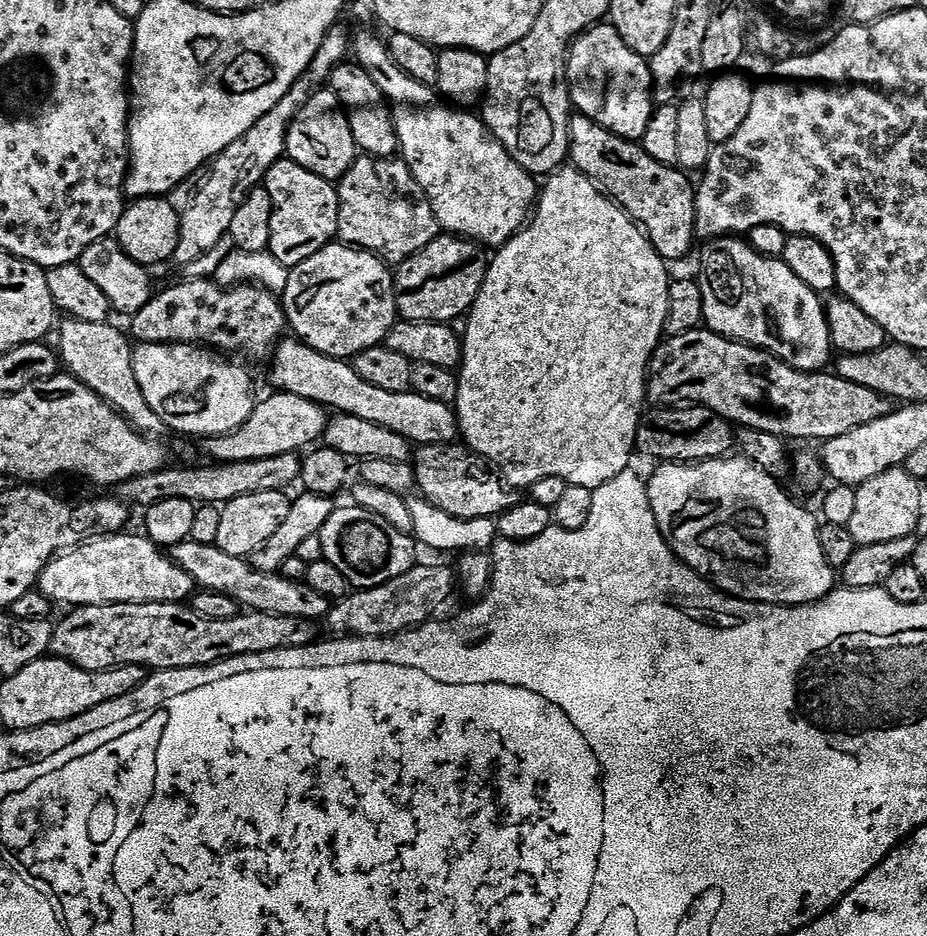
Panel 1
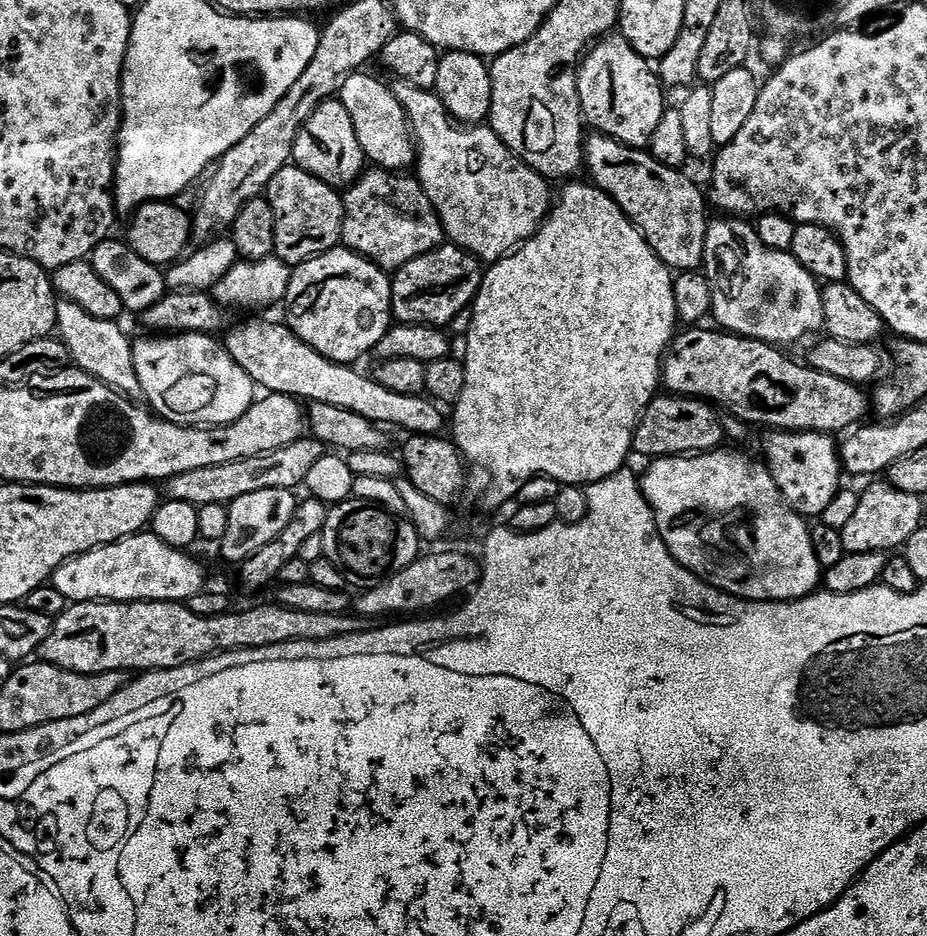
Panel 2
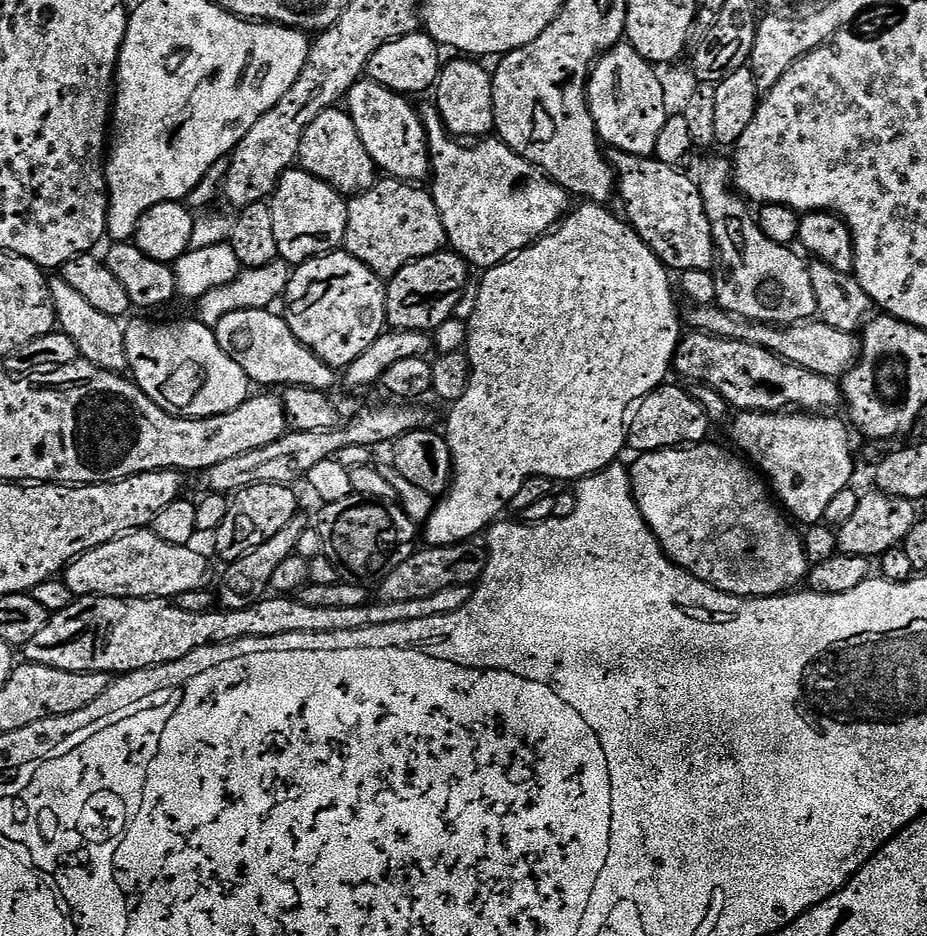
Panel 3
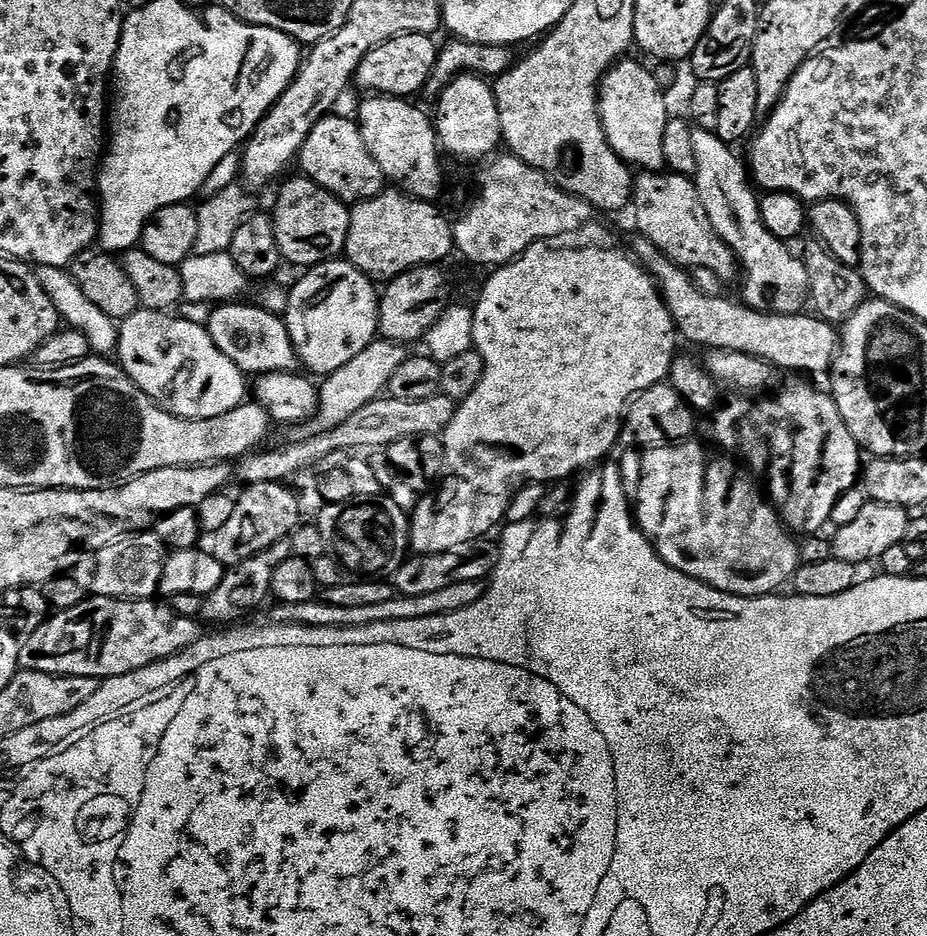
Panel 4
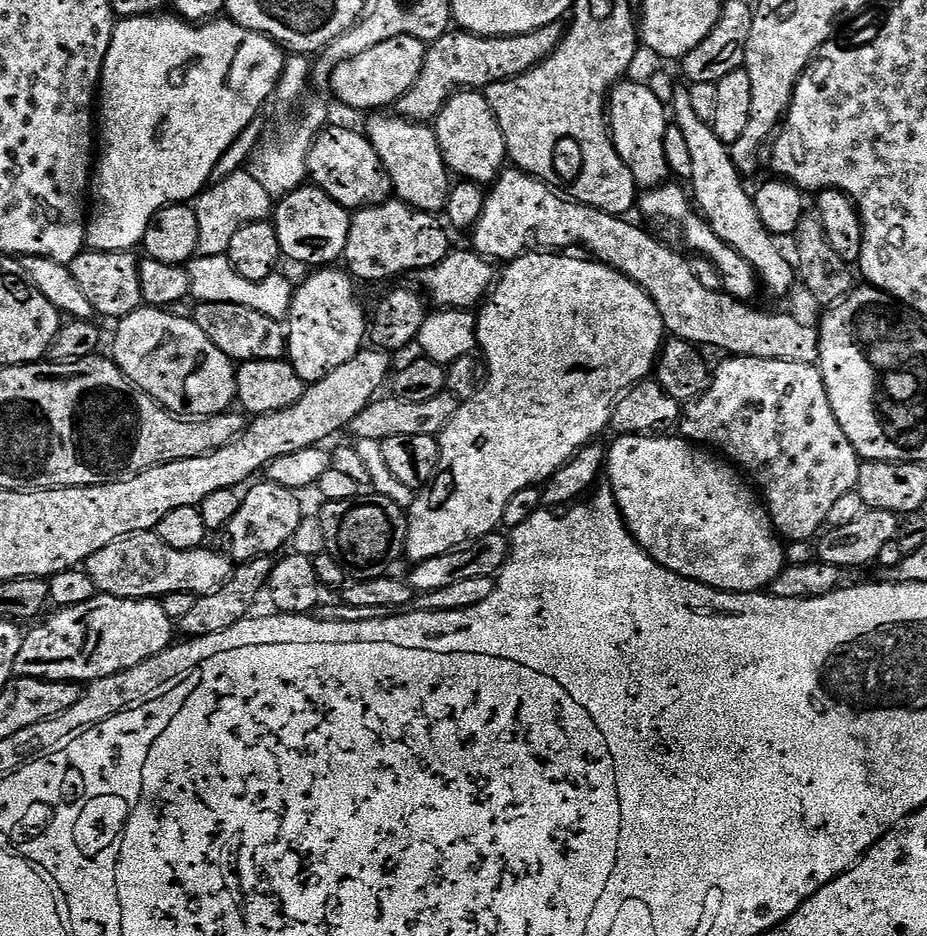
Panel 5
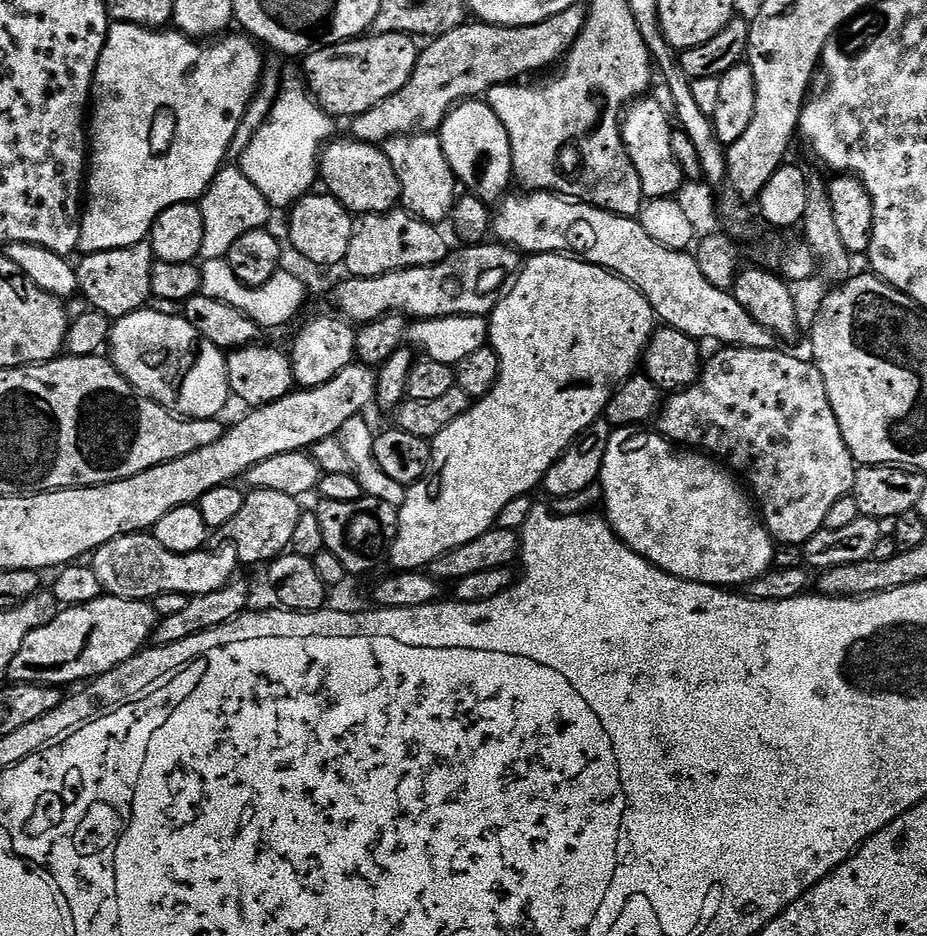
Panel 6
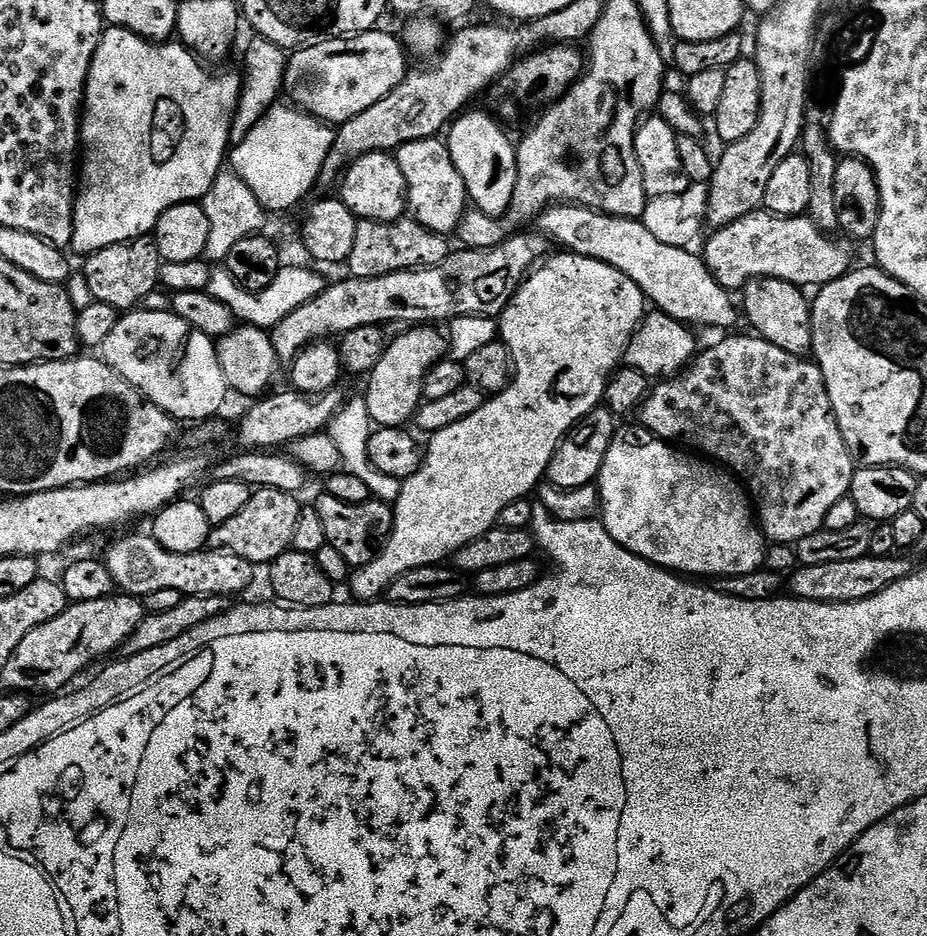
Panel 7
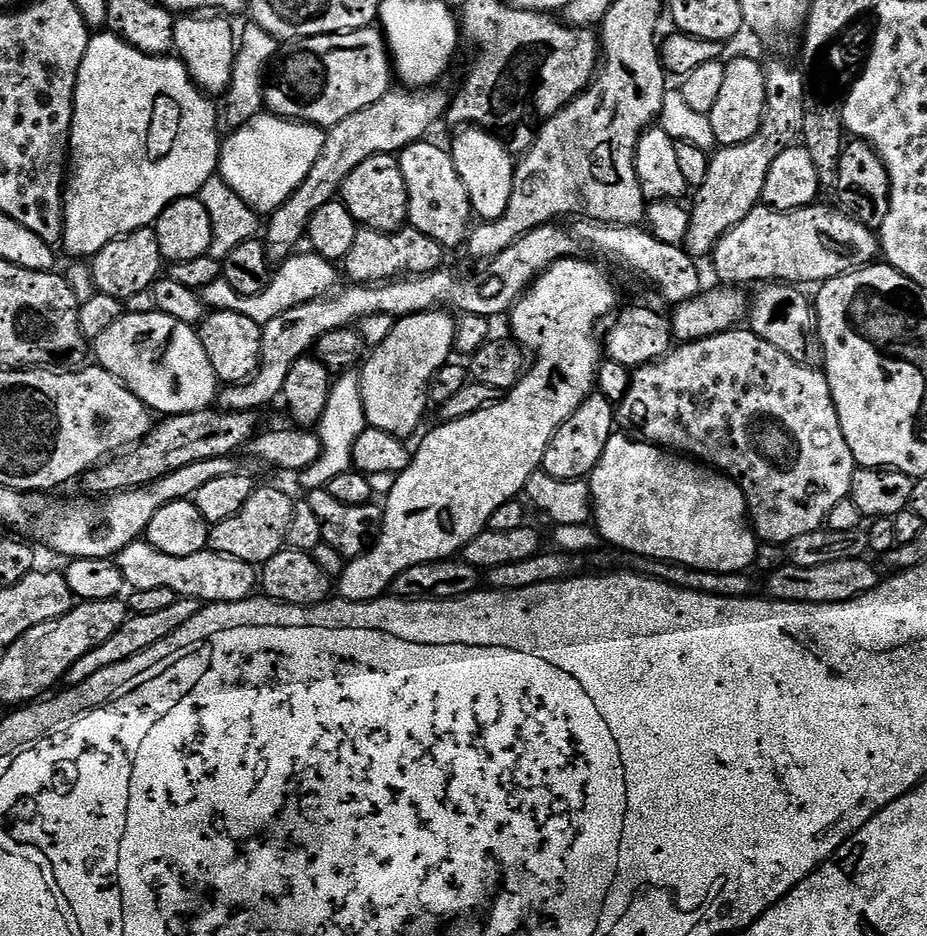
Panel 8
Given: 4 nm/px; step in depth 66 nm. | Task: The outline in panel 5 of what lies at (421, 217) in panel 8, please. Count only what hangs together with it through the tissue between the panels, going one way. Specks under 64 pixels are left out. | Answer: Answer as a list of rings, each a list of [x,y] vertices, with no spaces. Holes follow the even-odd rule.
[[[388,114],[369,115],[372,117],[368,120],[366,135],[374,146],[382,166],[388,171],[395,199],[420,212],[443,213],[453,195],[453,177],[442,158],[435,127],[424,122],[405,120],[403,116],[395,114],[384,115]]]

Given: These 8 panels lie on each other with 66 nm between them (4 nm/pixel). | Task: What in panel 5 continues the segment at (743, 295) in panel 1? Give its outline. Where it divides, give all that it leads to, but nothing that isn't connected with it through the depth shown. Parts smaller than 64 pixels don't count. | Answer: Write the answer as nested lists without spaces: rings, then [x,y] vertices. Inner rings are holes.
[[[687,87],[676,88],[670,105],[675,127],[686,134],[686,146],[690,146],[690,158],[694,161],[694,174],[690,178],[690,188],[694,193],[695,203],[708,225],[734,249],[750,266],[754,266],[765,289],[768,288],[776,296],[784,296],[797,283],[798,273],[793,261],[788,261],[780,253],[777,237],[762,226],[762,218],[758,218],[755,199],[744,189],[745,177],[734,166],[729,145],[718,138],[709,121],[703,120],[694,110],[694,102],[690,100]]]

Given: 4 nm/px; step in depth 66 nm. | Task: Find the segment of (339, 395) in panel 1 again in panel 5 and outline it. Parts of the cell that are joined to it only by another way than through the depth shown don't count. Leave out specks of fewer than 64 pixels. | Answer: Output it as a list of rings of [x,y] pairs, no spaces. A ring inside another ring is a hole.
[[[226,302],[197,303],[194,308],[194,319],[198,330],[222,350],[233,362],[245,360],[279,360],[285,355],[288,347],[286,328],[274,318],[266,318],[266,314],[258,314],[258,310],[250,310],[246,306],[234,306]]]

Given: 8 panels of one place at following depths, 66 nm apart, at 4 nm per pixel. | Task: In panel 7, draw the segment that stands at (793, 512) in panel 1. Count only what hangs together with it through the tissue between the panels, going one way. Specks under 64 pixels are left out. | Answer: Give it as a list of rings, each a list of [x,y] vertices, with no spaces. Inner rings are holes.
[[[616,438],[612,441],[609,449],[606,450],[605,460],[602,462],[598,477],[598,508],[601,513],[604,511],[602,523],[610,534],[610,538],[614,538],[614,542],[618,542],[640,559],[655,564],[657,568],[665,569],[673,574],[683,574],[688,578],[704,578],[700,576],[723,578],[725,576],[737,576],[738,574],[750,574],[754,570],[763,568],[766,537],[760,531],[760,525],[754,515],[754,505],[743,483],[735,475],[725,471],[723,467],[717,466],[715,463],[709,462],[691,451],[681,450],[679,447],[673,446],[669,441],[655,438],[649,439],[649,441],[649,444],[639,444],[636,440]]]

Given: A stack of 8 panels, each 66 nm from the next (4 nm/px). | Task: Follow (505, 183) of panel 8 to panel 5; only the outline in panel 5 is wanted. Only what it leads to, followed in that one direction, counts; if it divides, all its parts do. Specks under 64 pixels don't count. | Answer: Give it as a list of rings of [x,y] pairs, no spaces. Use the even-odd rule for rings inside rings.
[[[461,90],[454,93],[436,116],[434,127],[449,173],[485,186],[491,186],[500,179],[500,173],[506,168],[508,147],[483,91]]]

